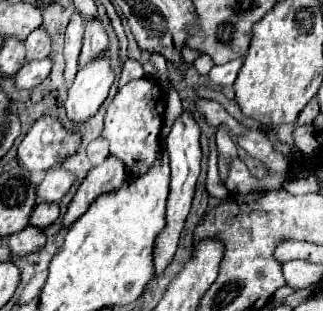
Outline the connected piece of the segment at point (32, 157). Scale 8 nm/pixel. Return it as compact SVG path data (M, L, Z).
M40 117L18 147L18 163L28 171L48 171L80 147L80 133L68 131L58 117Z

